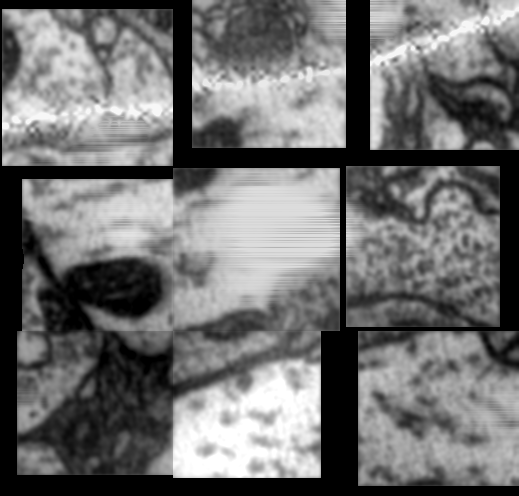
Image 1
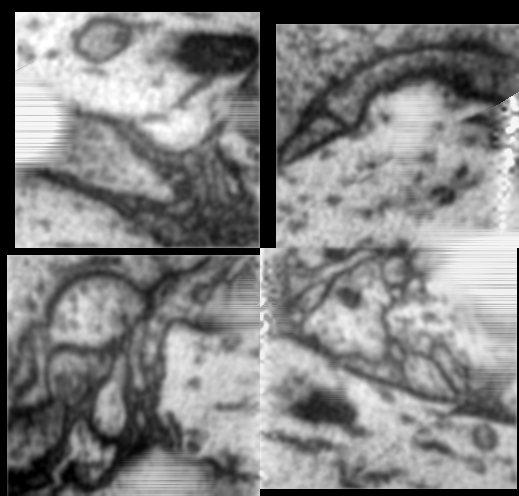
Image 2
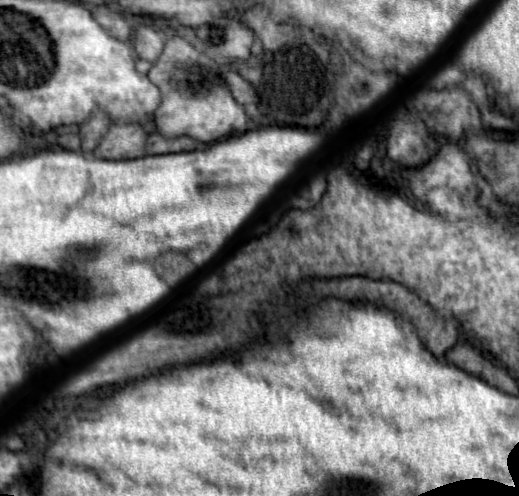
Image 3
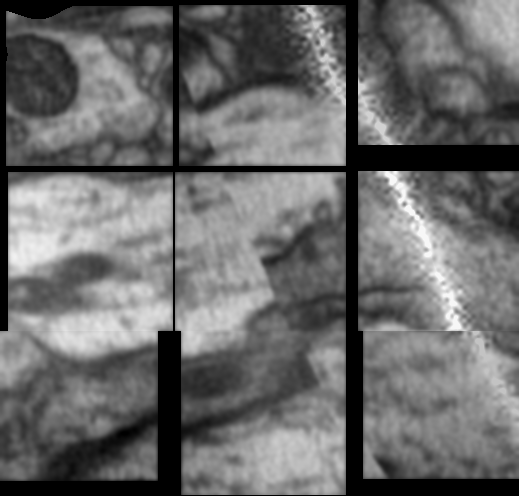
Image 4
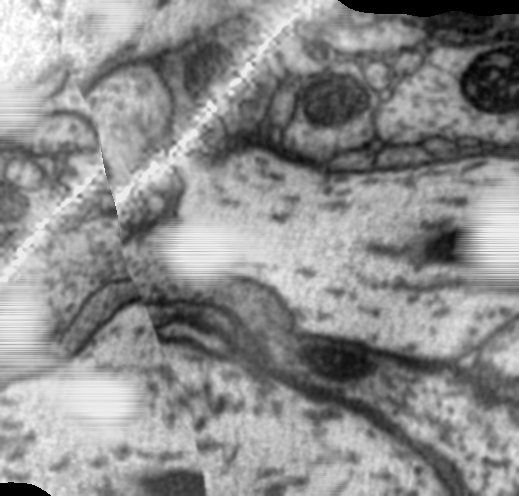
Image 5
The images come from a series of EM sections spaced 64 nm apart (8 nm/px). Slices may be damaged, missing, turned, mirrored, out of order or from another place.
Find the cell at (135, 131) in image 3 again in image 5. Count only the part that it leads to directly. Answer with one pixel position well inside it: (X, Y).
(390, 157)

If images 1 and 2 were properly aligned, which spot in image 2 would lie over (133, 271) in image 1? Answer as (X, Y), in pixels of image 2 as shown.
(191, 41)

